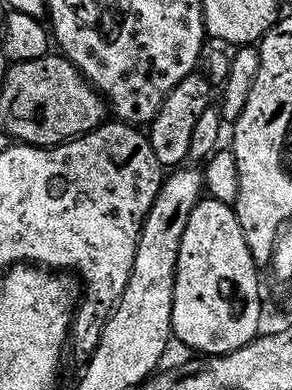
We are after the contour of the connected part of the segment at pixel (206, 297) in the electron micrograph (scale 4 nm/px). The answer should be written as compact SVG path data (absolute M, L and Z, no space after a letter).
M205 196L197 201L196 206L190 211L190 219L186 219L186 231L182 231L182 243L178 247L176 260L176 274L174 275L174 299L172 305L172 337L180 340L188 349L197 349L203 355L219 355L232 353L238 347L250 343L261 332L260 326L260 277L256 274L258 263L250 255L250 247L246 243L246 235L242 235L242 227L236 218L236 211L232 205L222 203L218 199Z

